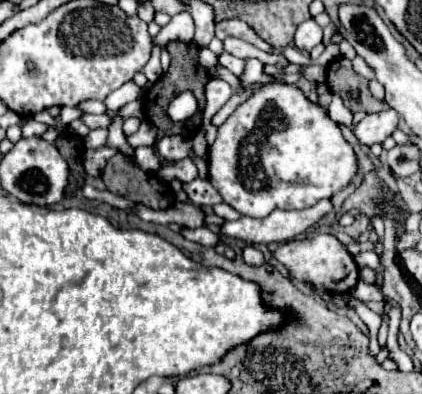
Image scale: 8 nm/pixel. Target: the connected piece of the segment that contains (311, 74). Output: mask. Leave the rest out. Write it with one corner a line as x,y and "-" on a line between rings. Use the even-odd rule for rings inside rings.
309,65
305,66
302,71
305,78
310,82
326,82
327,67
321,65

